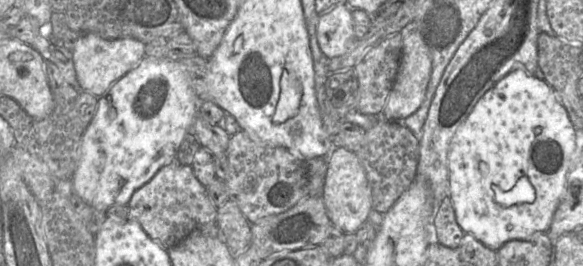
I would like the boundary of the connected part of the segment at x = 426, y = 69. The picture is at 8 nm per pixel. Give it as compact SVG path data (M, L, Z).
M406 25L400 33L403 37L402 55L399 71L382 112L383 119L404 119L420 107L431 75L432 57L430 50L419 30Z

